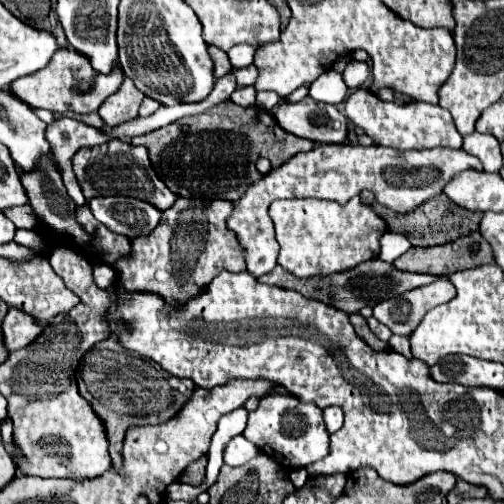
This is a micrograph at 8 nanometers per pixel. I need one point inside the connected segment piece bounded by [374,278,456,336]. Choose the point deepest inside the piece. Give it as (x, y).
(402, 315)

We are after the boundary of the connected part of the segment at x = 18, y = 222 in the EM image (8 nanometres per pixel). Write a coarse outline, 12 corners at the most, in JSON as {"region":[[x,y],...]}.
{"region":[[30,204],[4,210],[14,226],[38,228],[38,216]]}

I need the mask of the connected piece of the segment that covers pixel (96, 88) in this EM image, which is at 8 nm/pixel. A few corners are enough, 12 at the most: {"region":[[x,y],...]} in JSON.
{"region":[[56,50],[10,92],[32,108],[96,112],[120,88],[76,50]]}

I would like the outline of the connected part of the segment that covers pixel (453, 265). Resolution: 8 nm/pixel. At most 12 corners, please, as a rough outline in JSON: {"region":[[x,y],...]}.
{"region":[[476,236],[412,248],[394,260],[398,270],[450,276],[494,262]]}

